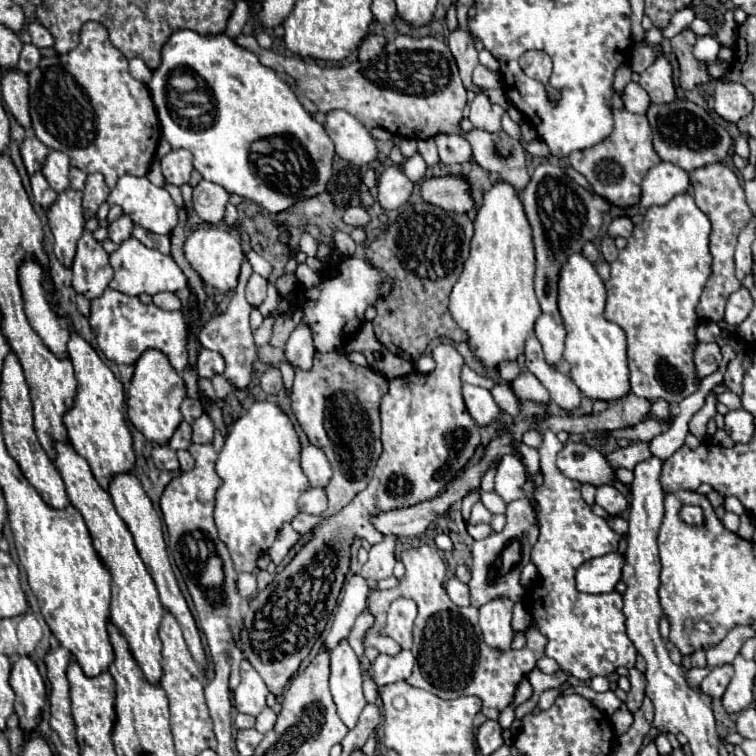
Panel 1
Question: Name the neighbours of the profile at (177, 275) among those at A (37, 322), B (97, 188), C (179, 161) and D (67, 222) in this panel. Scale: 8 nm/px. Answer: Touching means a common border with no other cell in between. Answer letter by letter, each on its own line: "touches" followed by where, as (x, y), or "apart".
A: apart
B: apart
C: apart
D: apart

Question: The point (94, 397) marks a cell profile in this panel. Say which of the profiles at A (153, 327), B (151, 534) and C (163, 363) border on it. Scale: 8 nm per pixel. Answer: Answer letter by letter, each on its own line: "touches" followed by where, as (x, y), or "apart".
A: touches (102, 357)
B: touches (115, 474)
C: touches (125, 403)

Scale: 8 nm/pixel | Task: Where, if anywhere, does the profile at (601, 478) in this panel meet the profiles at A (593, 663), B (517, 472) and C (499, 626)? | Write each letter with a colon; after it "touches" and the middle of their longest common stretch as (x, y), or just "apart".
A: touches (562, 471)
B: apart
C: apart

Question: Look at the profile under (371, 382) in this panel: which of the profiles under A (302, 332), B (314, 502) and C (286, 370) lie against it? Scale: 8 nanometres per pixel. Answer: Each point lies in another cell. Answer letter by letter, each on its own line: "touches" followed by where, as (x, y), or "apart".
A: touches (310, 367)
B: touches (323, 510)
C: touches (293, 381)

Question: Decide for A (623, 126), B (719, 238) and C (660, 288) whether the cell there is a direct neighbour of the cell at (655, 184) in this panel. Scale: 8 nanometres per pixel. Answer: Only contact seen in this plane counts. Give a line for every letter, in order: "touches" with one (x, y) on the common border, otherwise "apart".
A: touches (640, 184)
B: touches (689, 180)
C: touches (667, 202)

